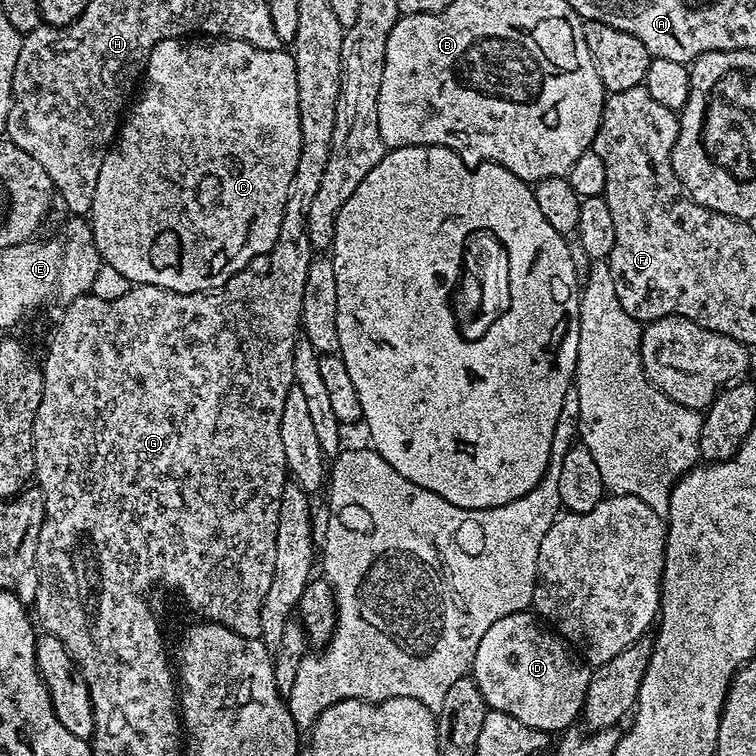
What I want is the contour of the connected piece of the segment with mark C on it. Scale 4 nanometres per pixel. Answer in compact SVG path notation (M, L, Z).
M177 38L158 42L158 46L150 50L144 65L142 87L123 117L115 141L102 162L102 170L98 170L98 187L94 190L90 223L101 261L107 267L109 264L122 279L129 280L127 283L132 286L153 284L171 292L212 292L221 288L234 278L234 274L245 271L251 260L271 253L274 242L278 242L282 210L286 210L286 194L290 194L290 182L294 178L294 170L298 170L301 150L298 74L291 51L258 50L258 46L250 46L244 40L227 38Z

